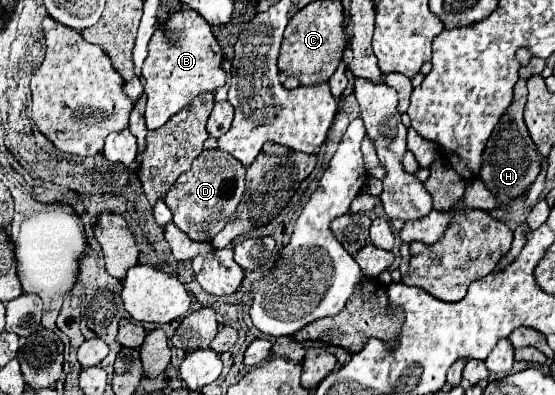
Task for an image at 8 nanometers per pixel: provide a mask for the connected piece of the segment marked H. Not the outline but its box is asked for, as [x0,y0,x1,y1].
[479,78,539,204]

